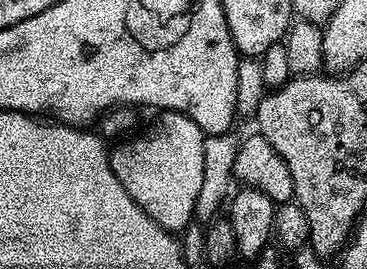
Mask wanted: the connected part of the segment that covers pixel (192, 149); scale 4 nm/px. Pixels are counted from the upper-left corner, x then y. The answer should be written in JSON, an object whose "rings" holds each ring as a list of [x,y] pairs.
{"rings":[[[166,111],[159,117],[145,135],[117,142],[108,155],[108,164],[122,189],[134,197],[155,223],[162,229],[180,233],[193,222],[195,202],[201,192],[205,133],[190,117],[177,111]]]}

